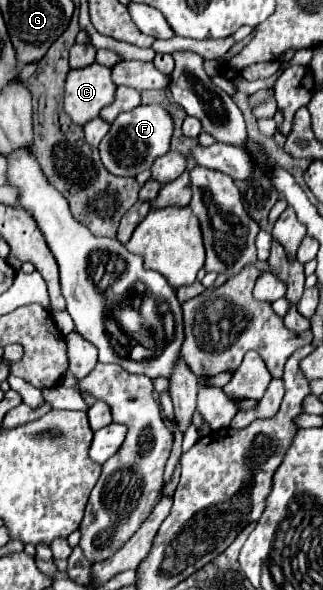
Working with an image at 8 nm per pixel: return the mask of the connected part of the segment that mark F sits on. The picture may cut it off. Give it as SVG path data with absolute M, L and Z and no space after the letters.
M141 104L139 108L133 108L129 112L119 114L117 120L111 124L111 130L109 130L109 124L99 116L95 120L89 120L83 126L83 130L85 130L85 140L91 146L99 146L101 162L111 174L115 174L115 176L137 176L139 172L149 170L151 164L169 150L171 136L173 136L173 120L163 106Z

